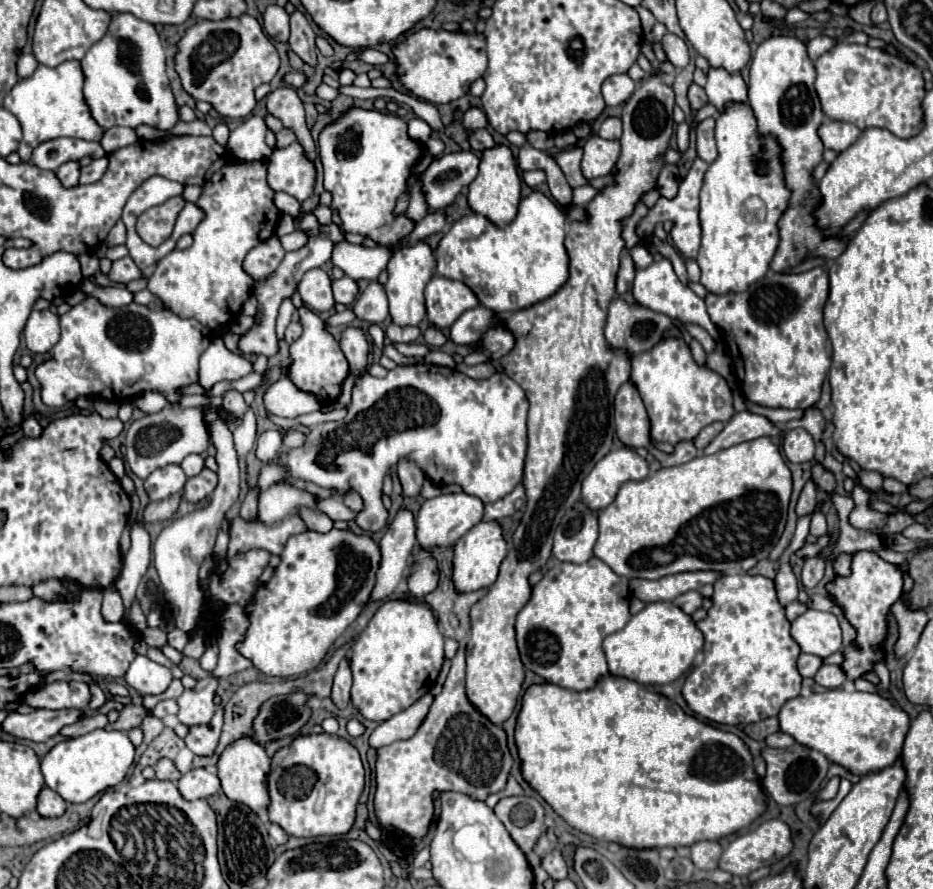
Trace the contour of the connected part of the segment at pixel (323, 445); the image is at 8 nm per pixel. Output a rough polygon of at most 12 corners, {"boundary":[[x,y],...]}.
{"boundary":[[448,367],[354,375],[342,421],[286,455],[292,477],[356,491],[388,521],[400,457],[484,503],[524,477],[526,393]]}

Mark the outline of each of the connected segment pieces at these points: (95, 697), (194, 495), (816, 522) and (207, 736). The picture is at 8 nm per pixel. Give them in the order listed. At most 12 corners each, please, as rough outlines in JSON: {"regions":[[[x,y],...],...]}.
{"regions":[[[90,685],[88,709],[98,709],[106,701],[98,685]],[[204,467],[184,485],[184,499],[198,503],[214,491],[216,473]],[[822,513],[812,515],[810,533],[820,537],[827,522]],[[218,707],[208,725],[192,725],[184,741],[196,755],[212,755],[222,729]]]}

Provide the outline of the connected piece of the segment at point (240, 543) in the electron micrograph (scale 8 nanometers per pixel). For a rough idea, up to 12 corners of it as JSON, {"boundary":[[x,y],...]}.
{"boundary":[[298,515],[276,525],[244,521],[230,523],[228,557],[238,551],[282,551],[290,535],[306,525]]}

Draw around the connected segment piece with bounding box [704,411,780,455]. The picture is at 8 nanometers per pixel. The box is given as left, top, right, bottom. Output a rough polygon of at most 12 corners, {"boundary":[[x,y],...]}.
{"boundary":[[742,411],[706,445],[704,455],[742,441],[778,437],[766,417]]}

